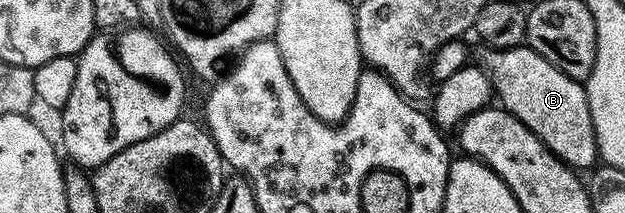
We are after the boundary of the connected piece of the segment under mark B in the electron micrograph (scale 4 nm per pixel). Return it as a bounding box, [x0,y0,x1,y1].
[476,45,598,169]

